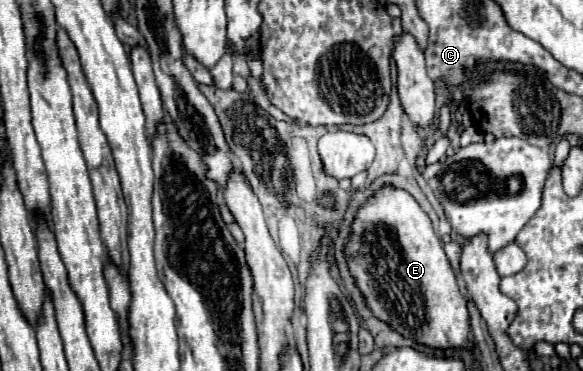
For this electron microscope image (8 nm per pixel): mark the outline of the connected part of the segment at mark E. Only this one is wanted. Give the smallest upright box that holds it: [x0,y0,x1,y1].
[344,184,476,350]

